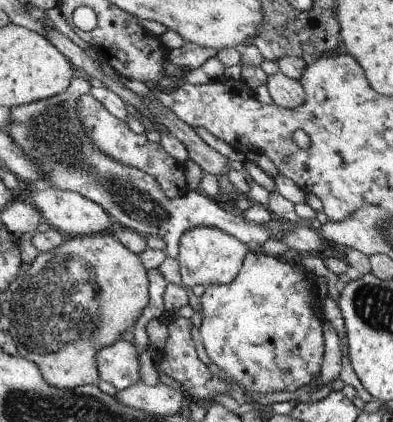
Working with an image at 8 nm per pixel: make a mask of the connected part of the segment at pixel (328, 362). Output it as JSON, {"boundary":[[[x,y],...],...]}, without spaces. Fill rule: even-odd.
{"boundary":[[[325,320],[322,329],[324,332],[324,361],[319,376],[311,382],[312,385],[317,387],[317,390],[339,378],[339,372],[343,370],[341,365],[343,354],[341,353],[340,340],[336,331],[328,320]]]}

